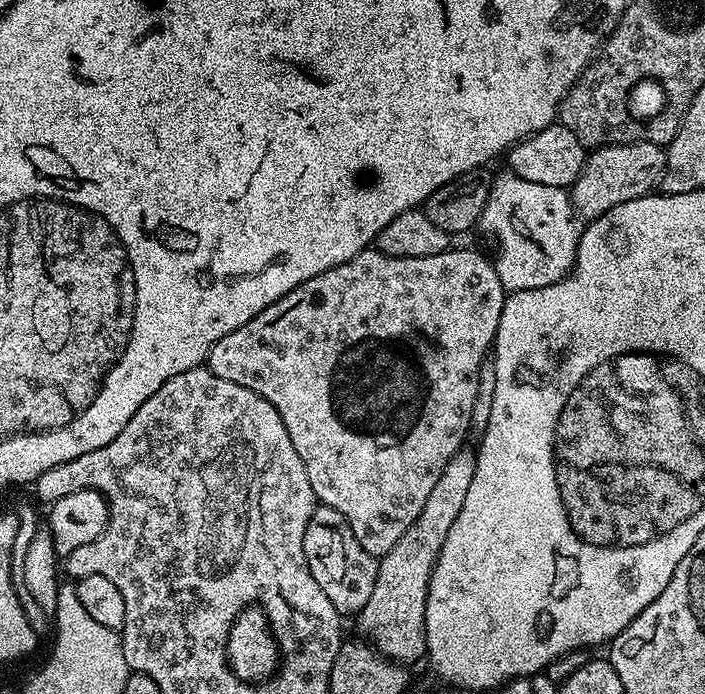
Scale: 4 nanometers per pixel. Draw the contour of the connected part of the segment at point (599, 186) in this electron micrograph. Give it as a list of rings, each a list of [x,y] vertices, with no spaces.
[[[637,140],[634,144],[605,144],[587,153],[582,174],[578,174],[570,189],[572,205],[580,217],[591,222],[606,214],[606,210],[622,206],[622,202],[649,195],[655,189],[652,187],[663,181],[667,167],[665,149],[650,140]]]

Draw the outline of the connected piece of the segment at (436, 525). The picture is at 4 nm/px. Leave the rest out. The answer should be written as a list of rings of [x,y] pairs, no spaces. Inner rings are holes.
[[[465,446],[446,462],[446,470],[438,477],[438,482],[430,489],[430,495],[426,498],[426,506],[422,506],[422,514],[414,518],[414,526],[390,546],[390,550],[384,556],[379,557],[376,581],[374,582],[374,594],[370,594],[370,602],[355,617],[356,628],[361,637],[377,652],[380,652],[388,660],[395,660],[397,664],[412,666],[415,660],[425,659],[428,643],[424,633],[424,615],[426,614],[426,598],[430,586],[430,576],[434,566],[438,562],[438,554],[442,550],[442,542],[446,542],[446,534],[450,534],[450,526],[454,526],[454,518],[458,518],[458,510],[462,510],[462,501],[470,490],[470,481],[474,479],[476,469],[476,452],[471,447]]]

